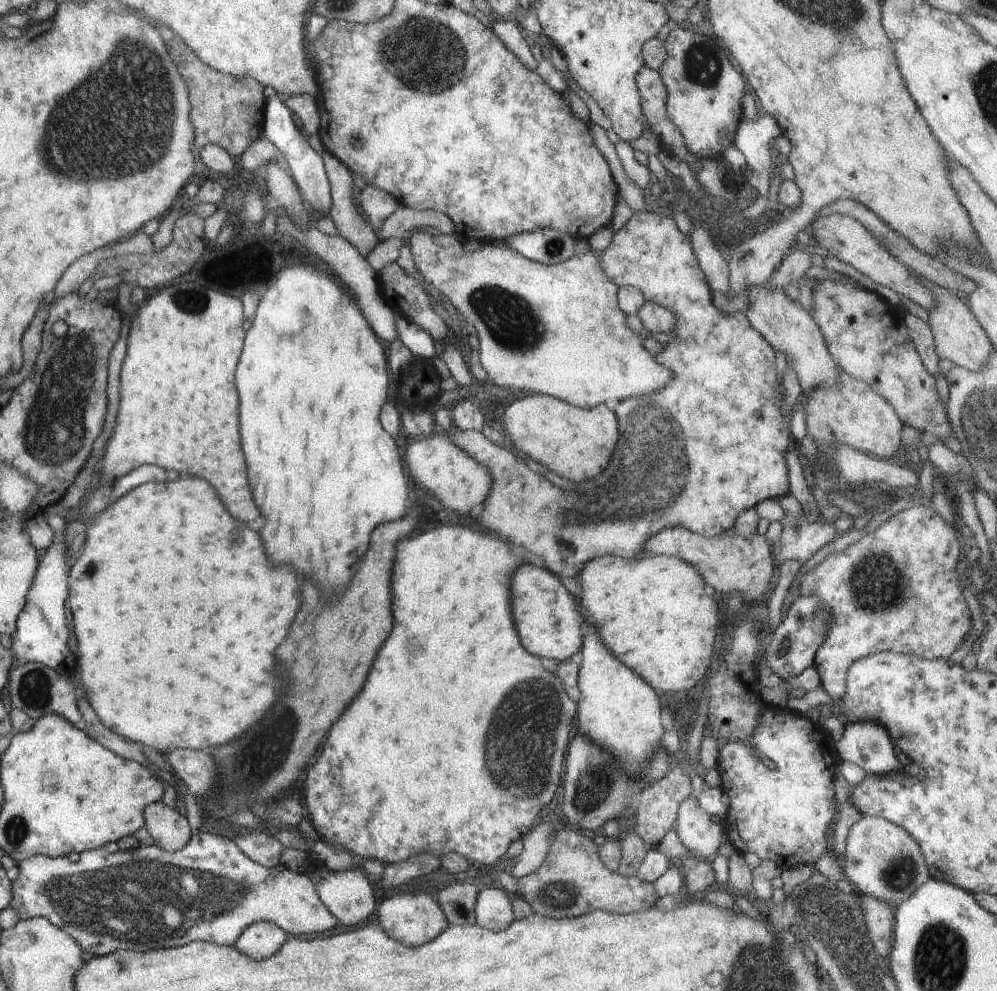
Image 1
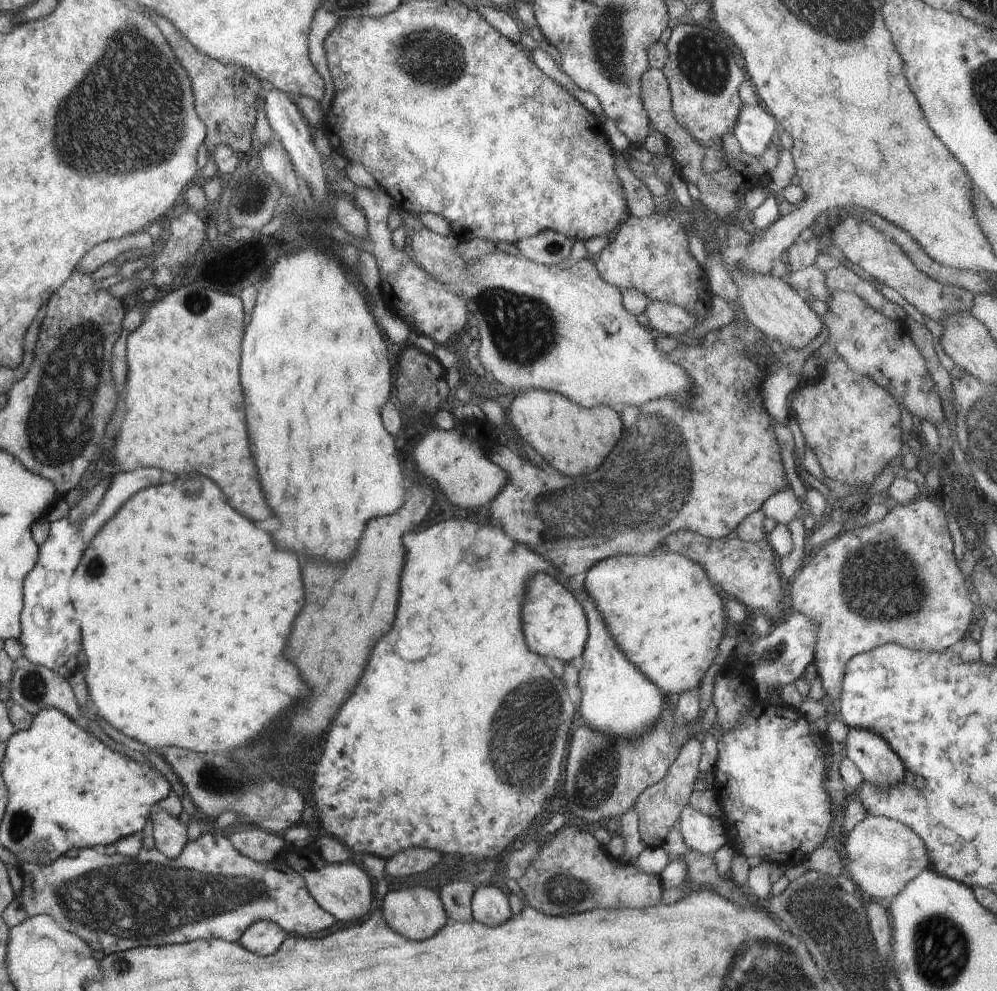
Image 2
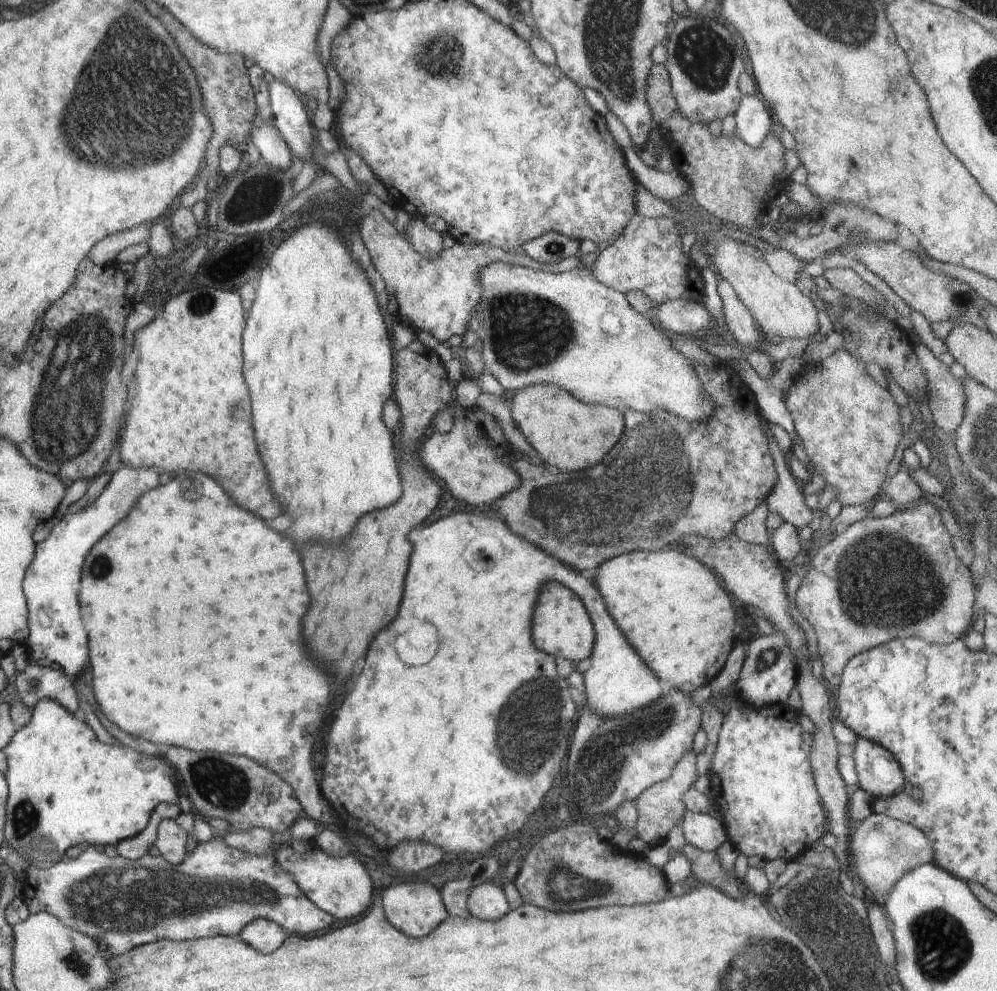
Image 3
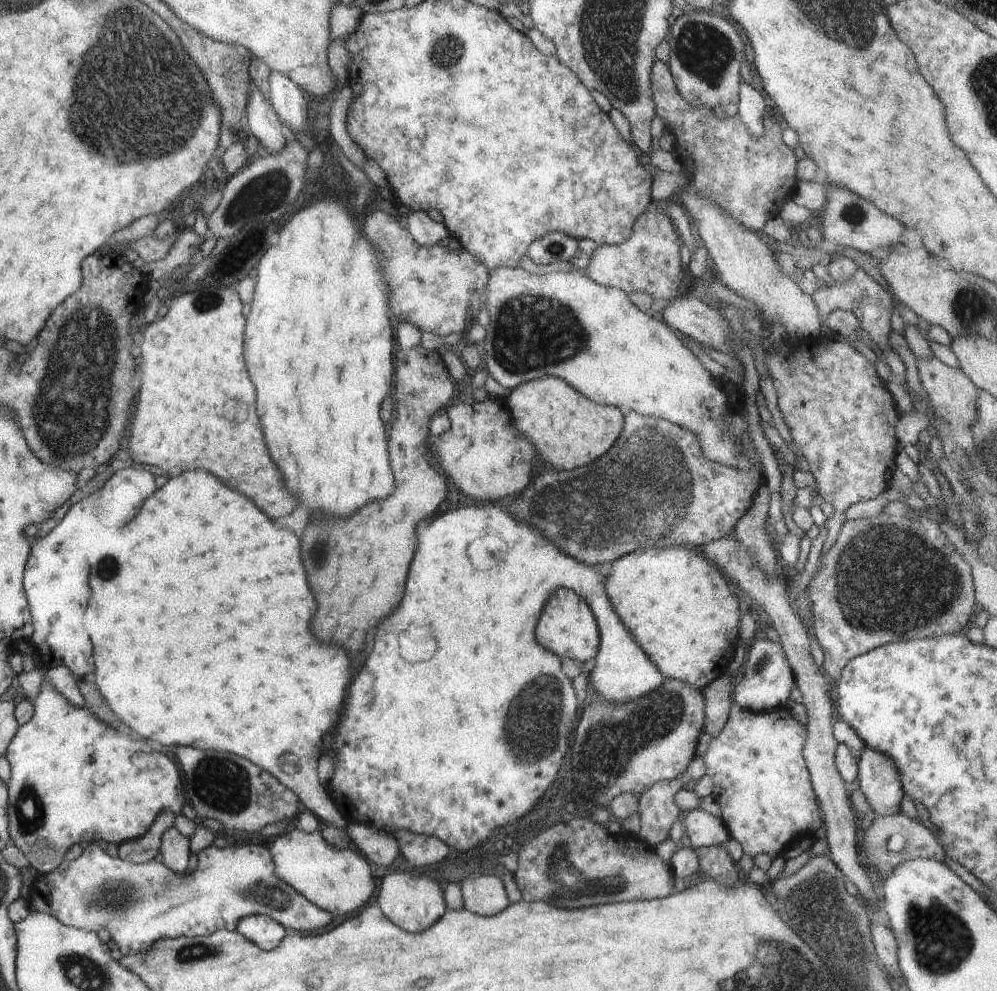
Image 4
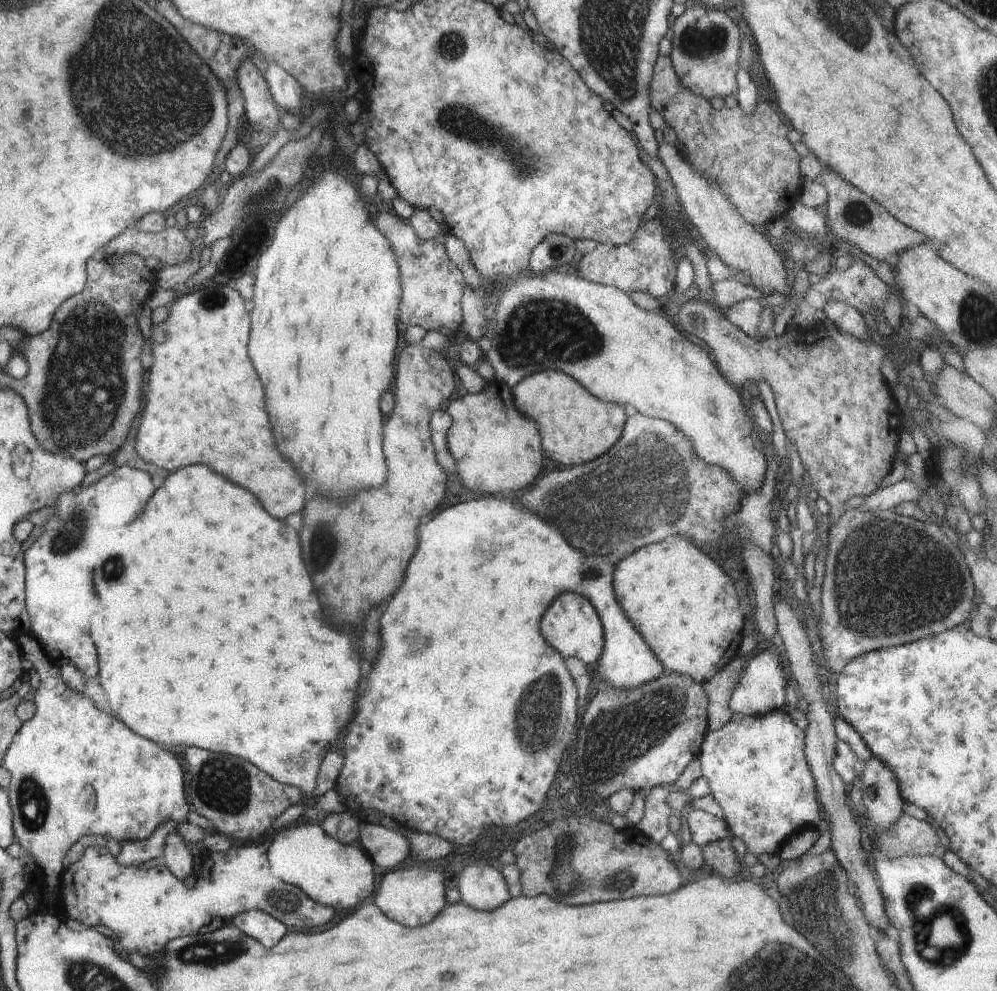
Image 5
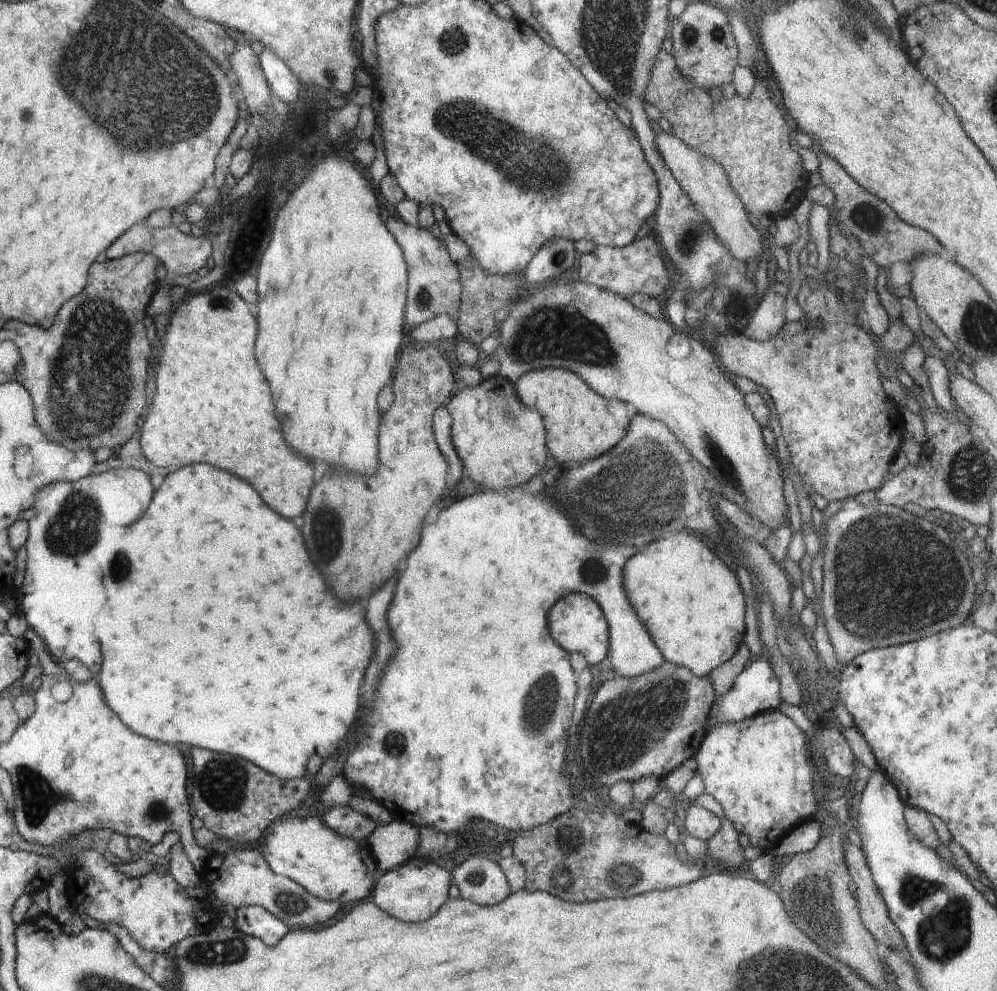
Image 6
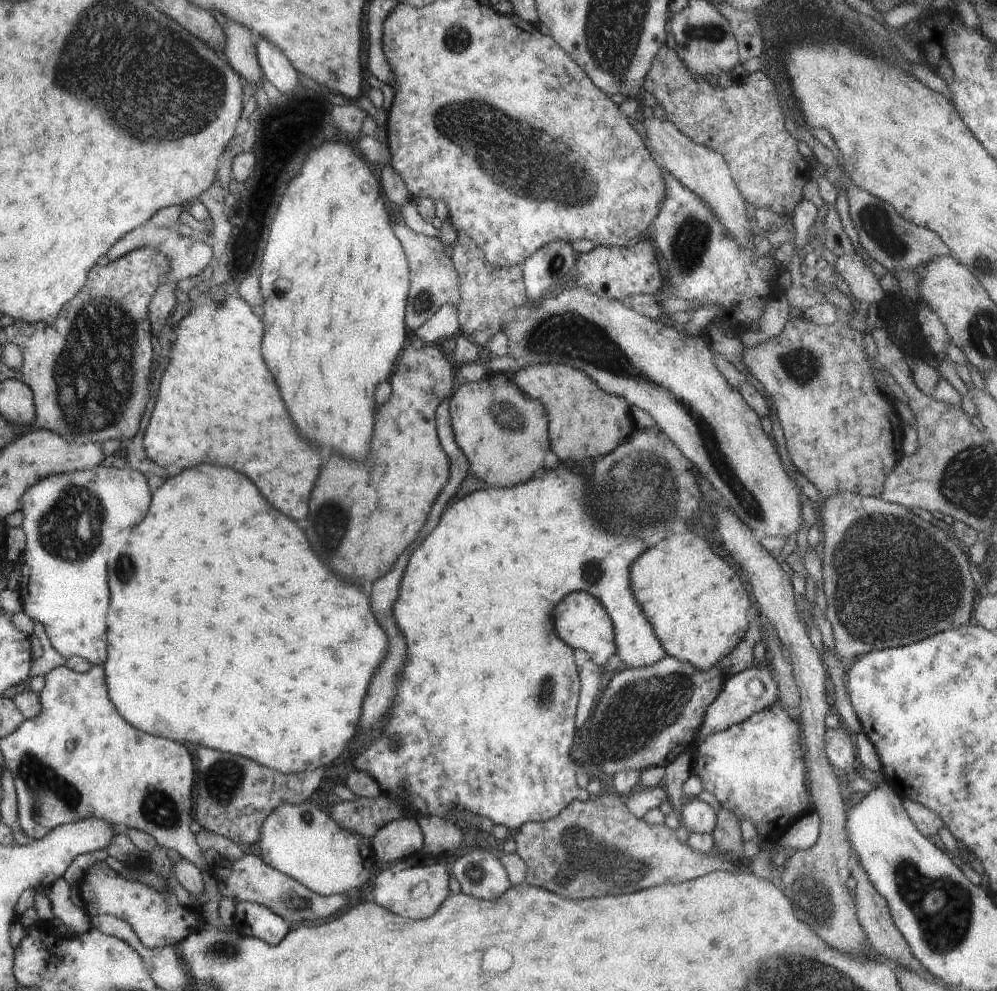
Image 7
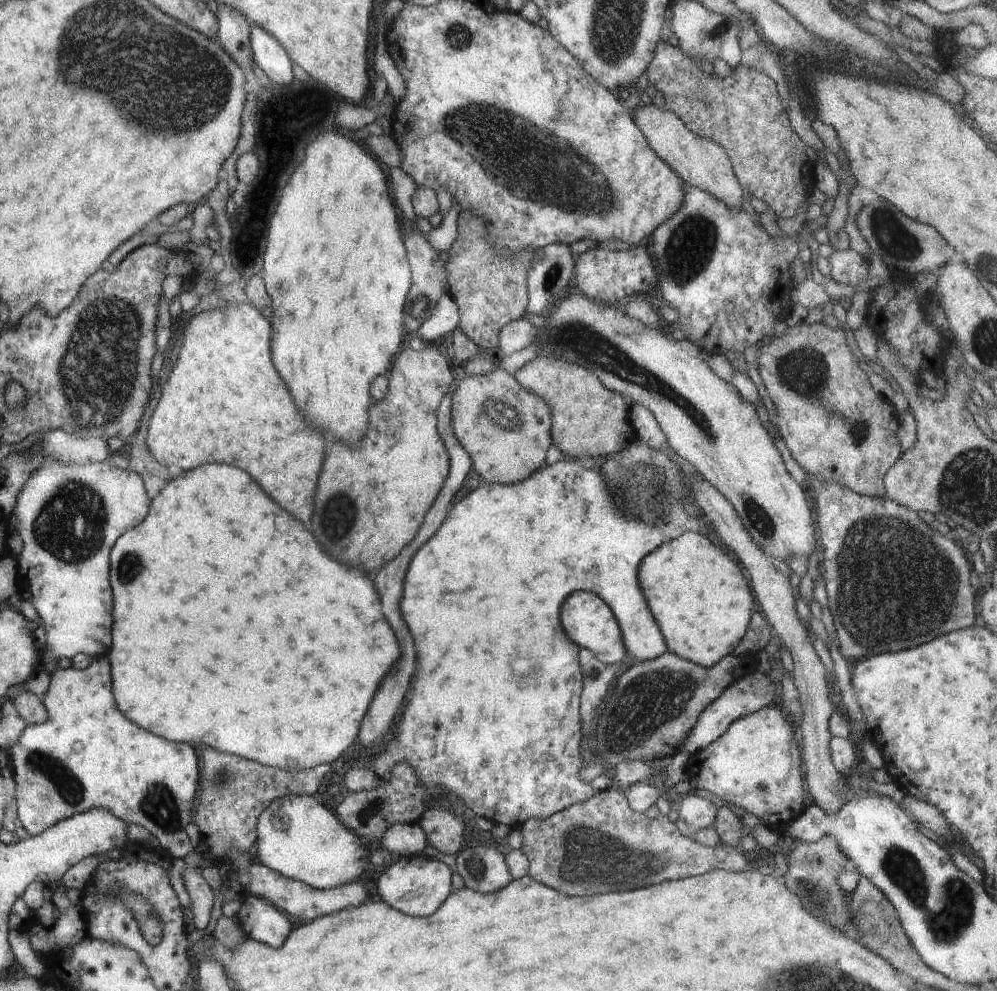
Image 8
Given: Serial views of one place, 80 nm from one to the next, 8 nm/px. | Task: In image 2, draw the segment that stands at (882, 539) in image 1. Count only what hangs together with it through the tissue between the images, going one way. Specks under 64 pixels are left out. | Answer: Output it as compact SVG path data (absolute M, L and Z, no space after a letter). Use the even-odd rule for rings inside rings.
M925 496L918 497L908 505L892 504L888 514L882 520L872 523L860 519L847 527L844 532L840 533L831 542L816 550L814 554L806 559L802 569L796 573L789 583L787 593L792 597L793 608L804 613L807 617L810 617L819 624L815 665L817 674L822 681L823 689L828 696L832 696L835 699L841 698L847 662L856 655L871 651L876 647L881 647L890 642L900 642L900 644L904 644L908 648L922 648L922 650L932 650L932 652L944 652L946 648L952 648L954 644L958 644L960 640L964 640L966 636L972 634L975 630L979 618L979 604L971 587L969 574L962 572L962 568L956 563L954 543L948 530L946 513L947 508L944 505L940 503L935 504Z

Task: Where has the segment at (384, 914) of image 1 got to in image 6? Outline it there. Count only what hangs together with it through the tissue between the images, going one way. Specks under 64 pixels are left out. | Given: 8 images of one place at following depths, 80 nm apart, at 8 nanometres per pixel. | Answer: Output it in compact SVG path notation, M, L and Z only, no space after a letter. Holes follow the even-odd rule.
M416 855L399 867L382 874L371 890L370 899L386 914L402 922L424 922L432 918L438 909L450 900L448 888L451 883L451 876L446 869Z

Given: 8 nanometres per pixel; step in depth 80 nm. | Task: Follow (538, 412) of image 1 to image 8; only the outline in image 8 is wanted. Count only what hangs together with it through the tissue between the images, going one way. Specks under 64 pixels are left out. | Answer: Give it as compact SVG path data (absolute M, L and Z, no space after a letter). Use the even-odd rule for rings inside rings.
M538 357L526 363L513 377L520 386L534 392L550 406L554 444L562 452L568 452L568 456L574 456L574 460L604 454L611 456L639 438L629 419L627 398L606 390L583 366L574 366L556 357Z

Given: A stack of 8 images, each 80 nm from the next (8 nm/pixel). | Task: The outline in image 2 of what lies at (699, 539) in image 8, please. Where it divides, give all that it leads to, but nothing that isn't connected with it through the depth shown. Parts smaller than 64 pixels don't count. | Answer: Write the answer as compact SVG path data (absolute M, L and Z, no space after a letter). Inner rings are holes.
M658 548L640 555L616 554L602 559L587 570L583 590L601 614L616 646L662 694L680 694L701 684L718 654L719 642L729 624L724 616L726 607L723 599L726 597L717 594L720 591L716 590L699 564L681 554L667 553Z

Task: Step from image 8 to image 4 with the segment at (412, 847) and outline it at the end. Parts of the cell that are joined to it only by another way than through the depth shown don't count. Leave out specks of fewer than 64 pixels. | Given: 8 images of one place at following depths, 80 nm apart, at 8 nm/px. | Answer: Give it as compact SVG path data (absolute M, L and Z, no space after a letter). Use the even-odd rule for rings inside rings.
M353 823L347 825L347 833L357 850L374 864L388 866L400 856L397 840L392 833Z

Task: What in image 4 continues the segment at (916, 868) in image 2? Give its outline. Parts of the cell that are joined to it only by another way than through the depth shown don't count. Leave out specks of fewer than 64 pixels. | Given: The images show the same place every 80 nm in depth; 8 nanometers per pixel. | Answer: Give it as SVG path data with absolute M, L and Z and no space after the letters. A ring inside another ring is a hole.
M898 812L891 815L876 815L866 830L860 830L862 850L866 854L866 864L872 868L881 882L884 882L893 870L902 863L916 859L932 859L944 863L944 852L934 838L934 834L920 821Z

